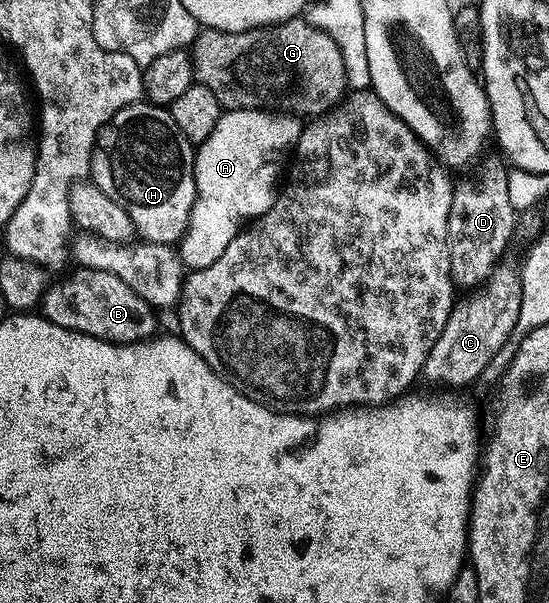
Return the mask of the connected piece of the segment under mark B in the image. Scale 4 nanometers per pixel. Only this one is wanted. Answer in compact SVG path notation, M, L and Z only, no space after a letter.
M78 266L73 270L77 271L71 272L66 279L61 279L58 283L50 282L46 286L39 304L40 314L44 315L46 319L50 319L55 325L65 327L69 331L78 331L81 336L90 335L118 345L150 338L158 330L159 319L154 308L147 301L143 301L143 297L136 295L127 285L123 285L123 281L119 281L119 277L90 267Z

